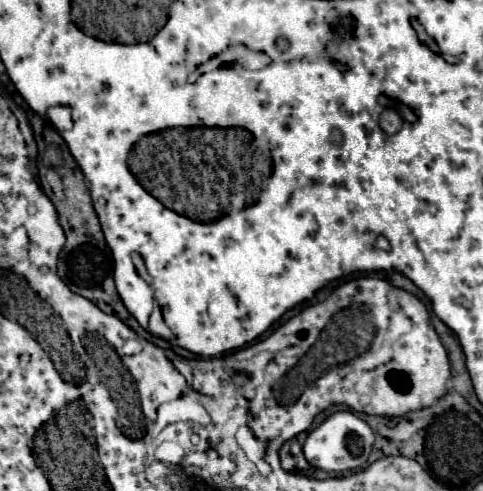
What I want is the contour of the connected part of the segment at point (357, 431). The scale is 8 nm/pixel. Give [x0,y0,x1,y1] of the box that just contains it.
[304,411,374,473]

